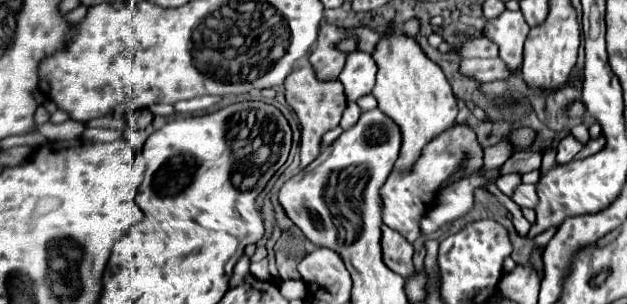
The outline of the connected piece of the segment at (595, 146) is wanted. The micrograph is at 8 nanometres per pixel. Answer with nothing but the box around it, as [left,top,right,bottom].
[577,135,605,159]

